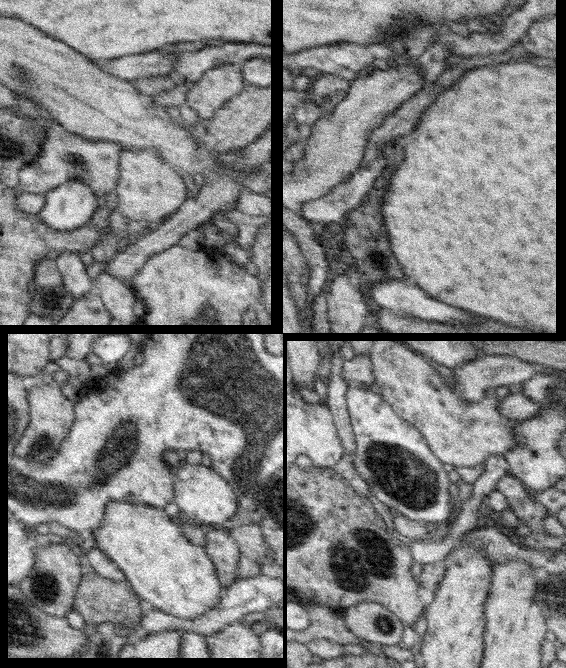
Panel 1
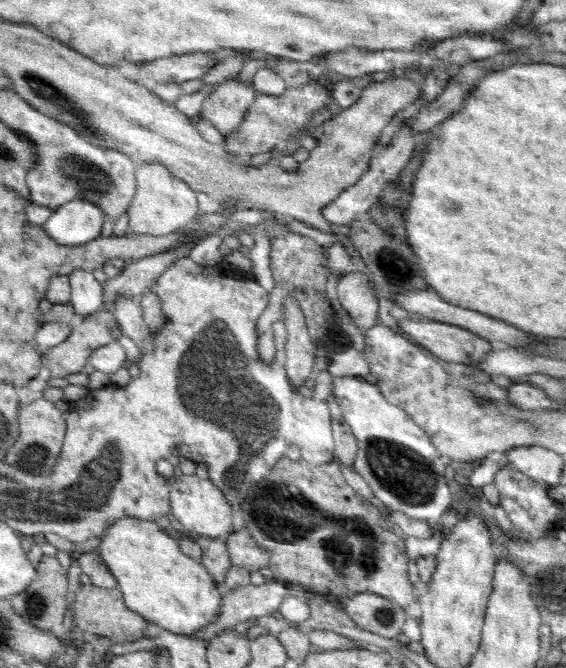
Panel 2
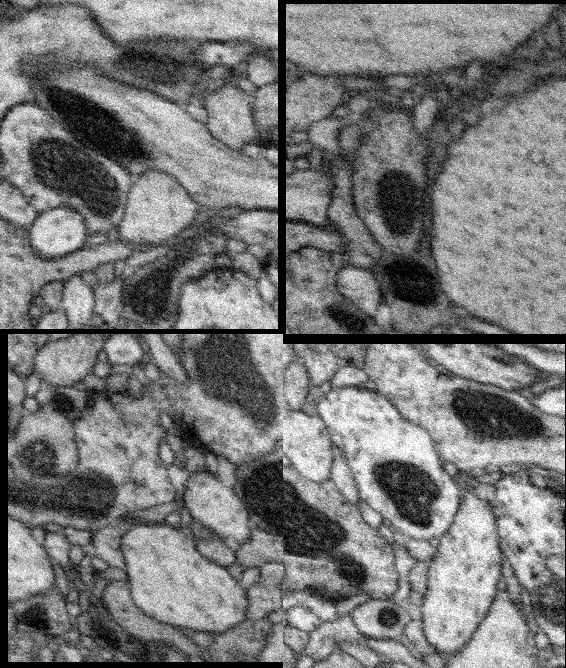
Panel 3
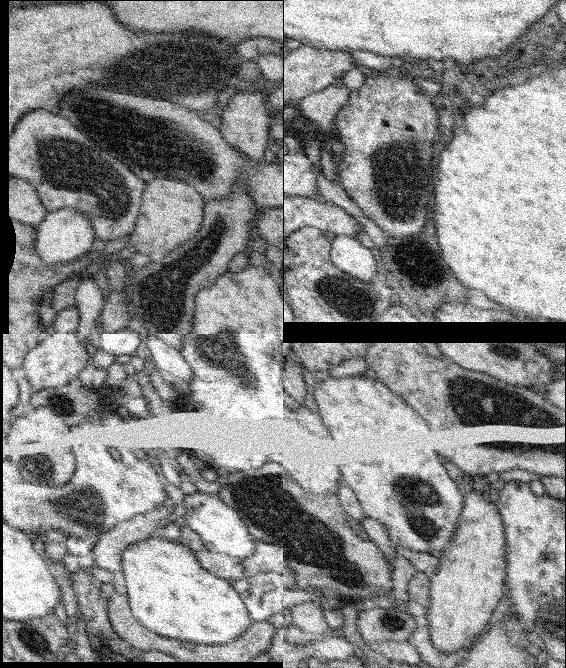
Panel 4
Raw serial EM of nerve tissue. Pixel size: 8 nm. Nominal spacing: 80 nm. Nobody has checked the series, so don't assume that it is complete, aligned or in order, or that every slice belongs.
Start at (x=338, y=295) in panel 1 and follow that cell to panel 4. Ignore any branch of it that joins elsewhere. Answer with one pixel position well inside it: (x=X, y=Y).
(x=348, y=253)

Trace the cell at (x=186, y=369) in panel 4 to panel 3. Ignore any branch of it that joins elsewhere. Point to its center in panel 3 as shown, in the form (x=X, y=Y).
(x=167, y=360)

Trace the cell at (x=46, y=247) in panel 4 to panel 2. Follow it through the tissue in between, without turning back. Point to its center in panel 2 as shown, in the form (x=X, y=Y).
(x=79, y=223)

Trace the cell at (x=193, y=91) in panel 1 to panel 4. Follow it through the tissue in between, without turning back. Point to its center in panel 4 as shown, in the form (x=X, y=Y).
(x=245, y=125)

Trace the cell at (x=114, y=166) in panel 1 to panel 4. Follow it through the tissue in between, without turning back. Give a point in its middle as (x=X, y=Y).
(x=71, y=171)

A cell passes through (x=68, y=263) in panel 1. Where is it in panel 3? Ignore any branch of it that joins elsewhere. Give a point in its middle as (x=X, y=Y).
(x=78, y=298)

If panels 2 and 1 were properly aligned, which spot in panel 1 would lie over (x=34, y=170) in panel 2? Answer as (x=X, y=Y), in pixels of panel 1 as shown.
(x=22, y=160)

